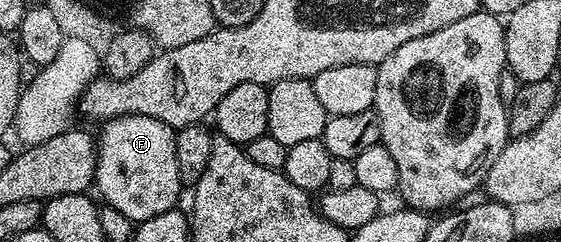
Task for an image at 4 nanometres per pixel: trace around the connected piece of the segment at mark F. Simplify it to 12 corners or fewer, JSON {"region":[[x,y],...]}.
{"region":[[102,125],[94,187],[132,222],[180,202],[175,132]]}

